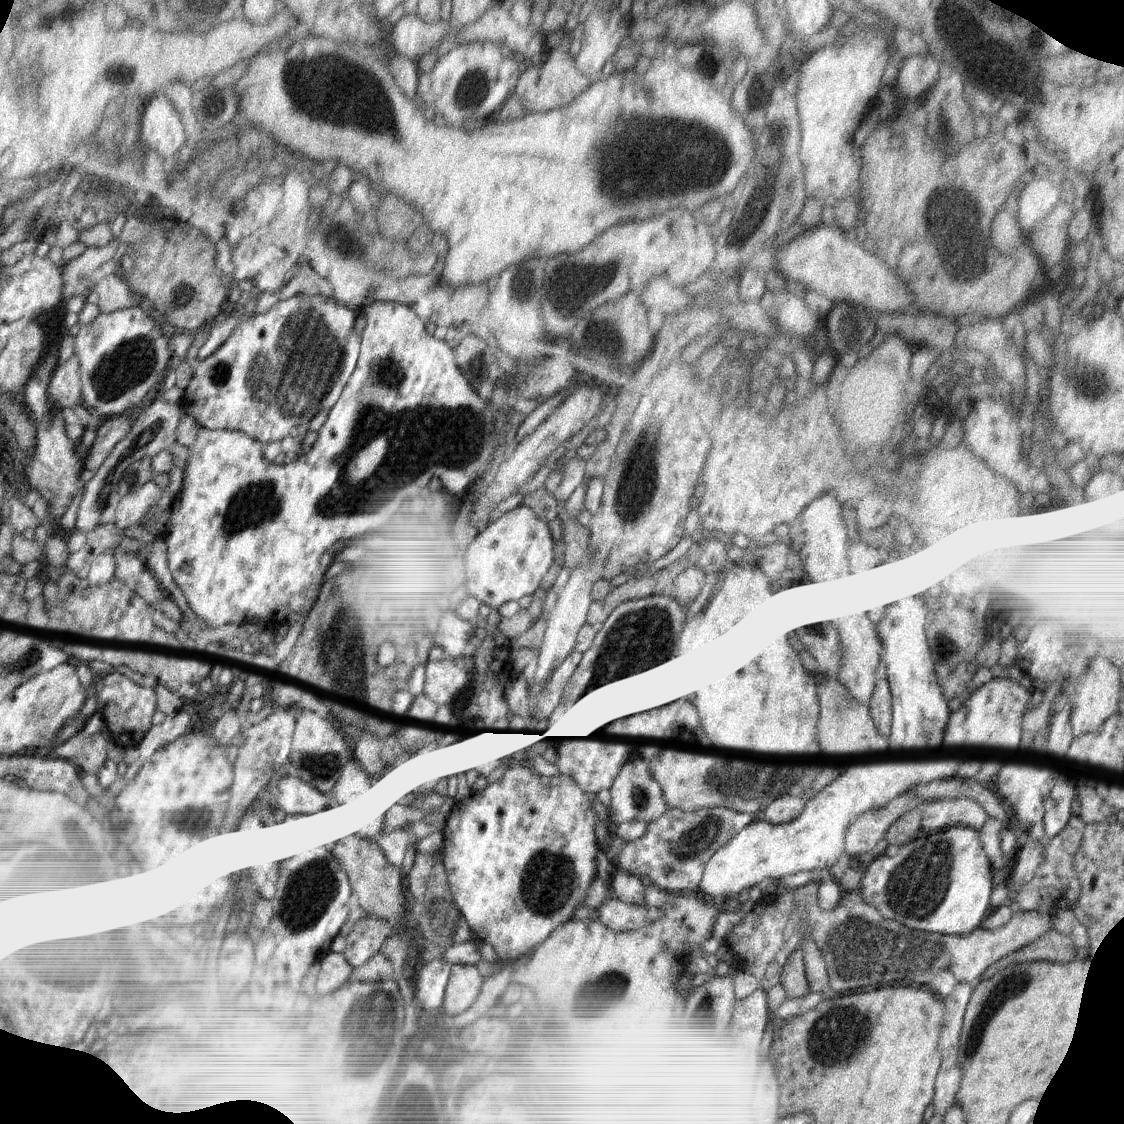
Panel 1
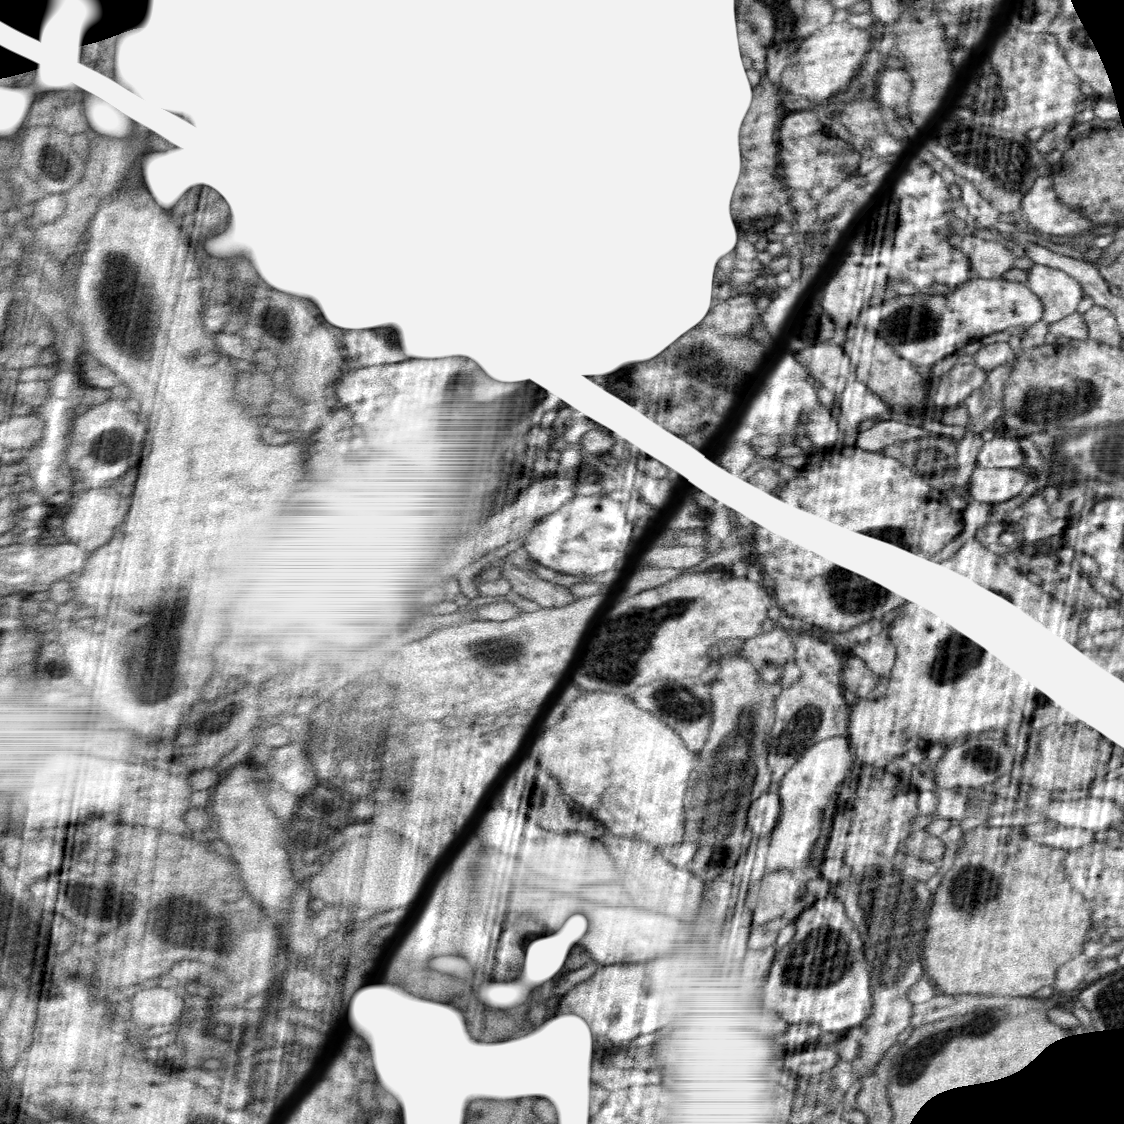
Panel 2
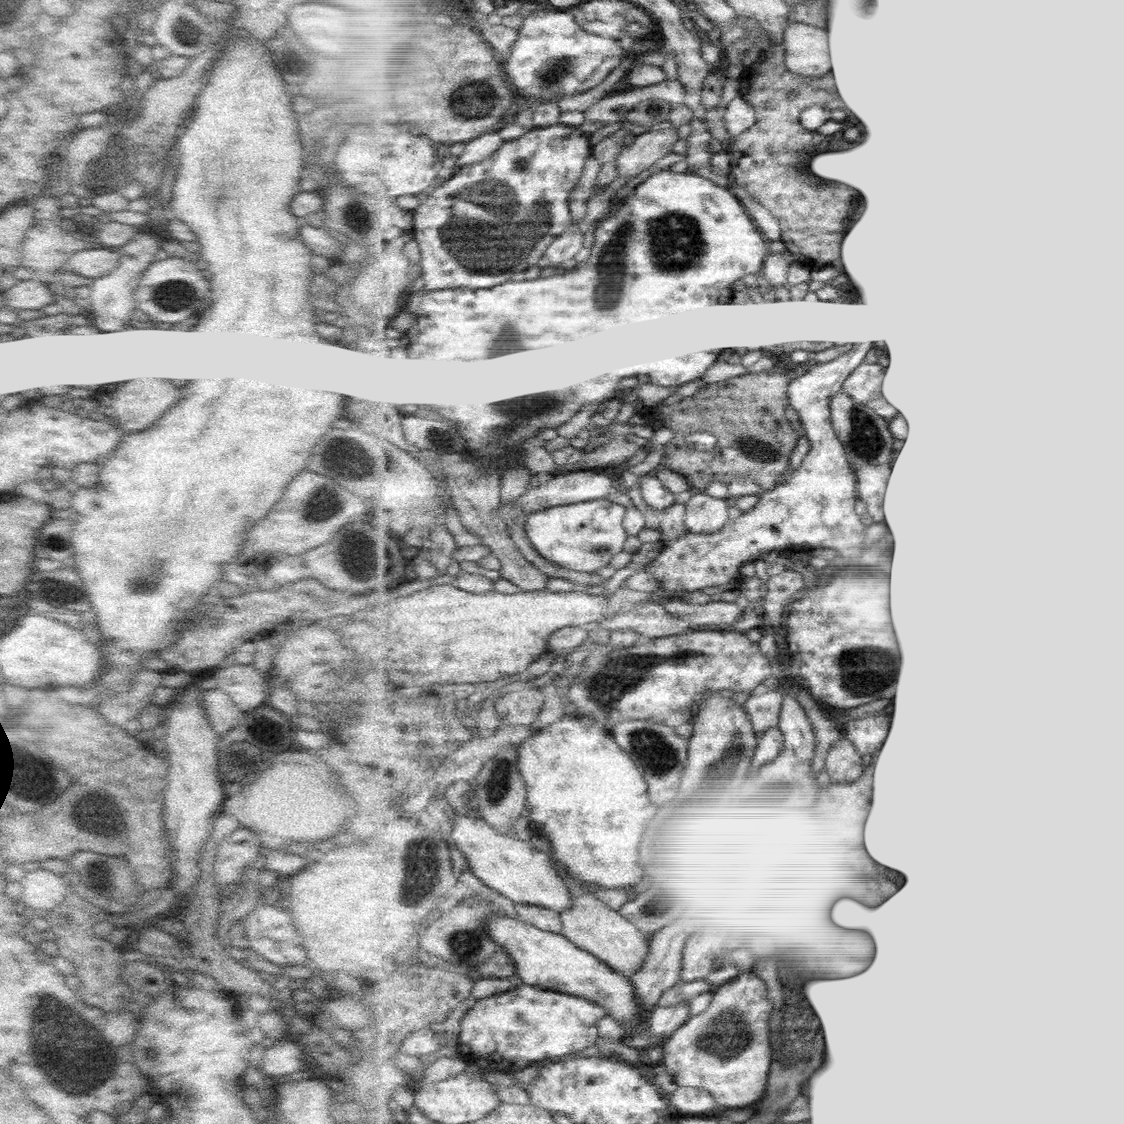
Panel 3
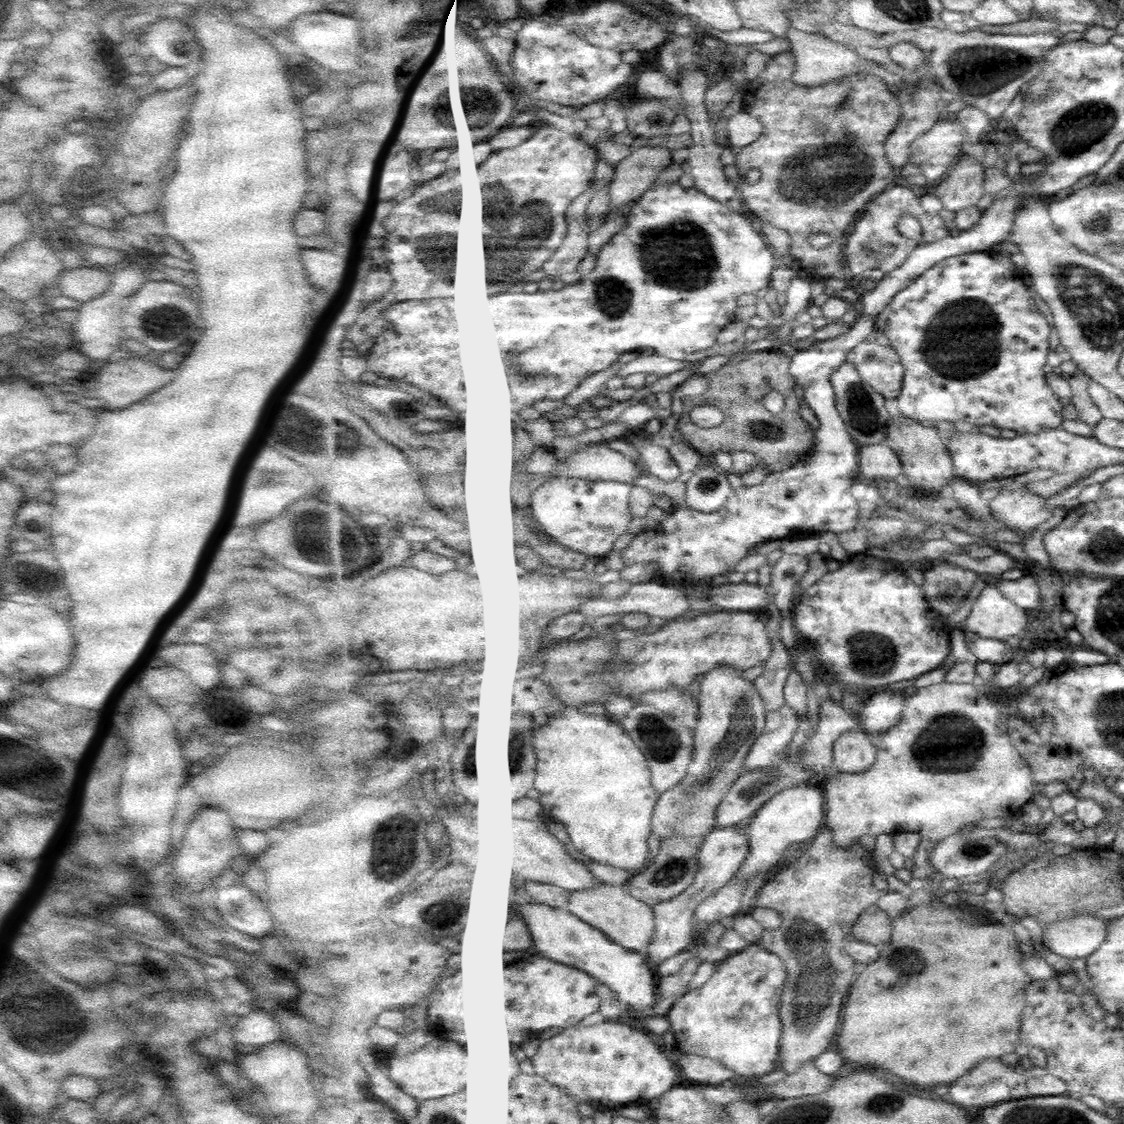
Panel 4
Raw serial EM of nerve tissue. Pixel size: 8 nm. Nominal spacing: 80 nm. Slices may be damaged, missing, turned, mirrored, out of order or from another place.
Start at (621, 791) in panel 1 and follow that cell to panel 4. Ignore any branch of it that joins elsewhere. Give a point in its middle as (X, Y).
(771, 684)

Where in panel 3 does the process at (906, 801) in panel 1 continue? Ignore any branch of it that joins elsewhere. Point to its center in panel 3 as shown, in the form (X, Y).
(698, 962)

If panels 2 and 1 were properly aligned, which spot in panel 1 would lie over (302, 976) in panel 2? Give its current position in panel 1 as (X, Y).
(986, 343)

